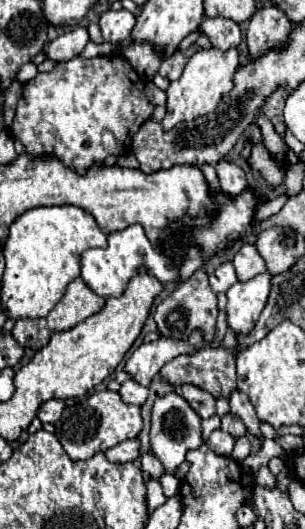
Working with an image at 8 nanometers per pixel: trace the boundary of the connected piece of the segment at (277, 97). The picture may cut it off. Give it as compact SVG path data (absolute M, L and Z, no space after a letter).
M278 89L262 105L262 113L274 123L274 127L276 127L276 131L280 135L284 135L284 131L286 131L286 125L284 125L284 119L282 119L282 109L284 109L286 97L288 97L288 91L286 89Z

